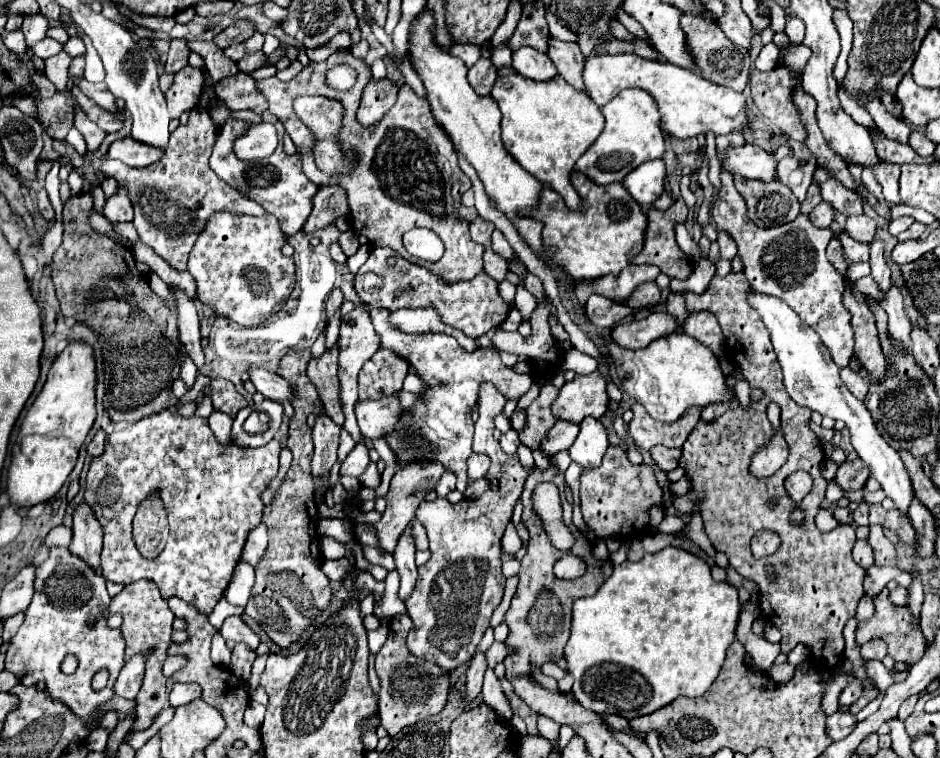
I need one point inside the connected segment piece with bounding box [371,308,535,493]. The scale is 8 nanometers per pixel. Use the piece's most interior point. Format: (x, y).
(438, 428)

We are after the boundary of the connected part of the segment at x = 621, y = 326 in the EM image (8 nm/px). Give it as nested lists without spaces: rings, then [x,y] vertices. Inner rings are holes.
[[[651,312],[647,318],[643,318],[639,322],[621,320],[619,324],[615,324],[611,338],[621,348],[637,350],[637,348],[649,346],[653,340],[661,338],[663,334],[667,336],[667,334],[675,332],[675,328],[677,328],[677,322],[671,314]]]

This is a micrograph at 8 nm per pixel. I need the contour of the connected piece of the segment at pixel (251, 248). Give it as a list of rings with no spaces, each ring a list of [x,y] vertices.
[[[213,212],[211,218],[205,222],[199,238],[189,254],[189,272],[197,282],[197,292],[203,304],[215,308],[217,314],[227,316],[229,320],[237,322],[239,326],[251,328],[267,318],[271,318],[281,304],[289,298],[295,286],[295,262],[281,254],[281,246],[285,244],[285,234],[279,228],[275,216],[265,214],[261,218],[247,216],[247,214],[233,214],[233,212]]]

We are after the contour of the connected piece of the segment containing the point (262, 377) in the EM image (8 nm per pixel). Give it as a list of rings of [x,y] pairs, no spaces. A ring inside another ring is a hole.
[[[249,368],[249,380],[255,384],[257,392],[261,392],[269,400],[277,402],[291,400],[291,384],[279,374],[273,374],[265,368]]]

